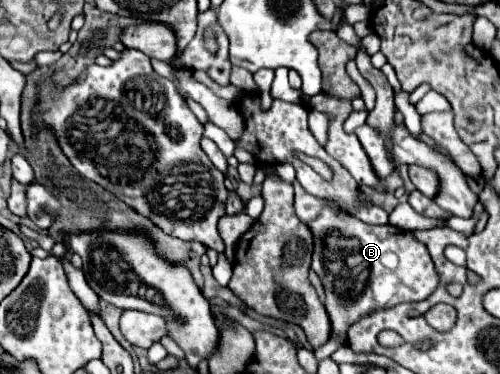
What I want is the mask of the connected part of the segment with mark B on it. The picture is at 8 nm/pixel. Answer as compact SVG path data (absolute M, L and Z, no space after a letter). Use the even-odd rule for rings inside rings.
M324 208L308 226L314 234L312 270L324 286L324 306L332 326L330 336L340 338L342 344L346 342L348 328L362 316L392 308L400 302L420 302L440 284L426 246L414 240L410 232L390 224L364 224L352 216L338 216L332 208Z

